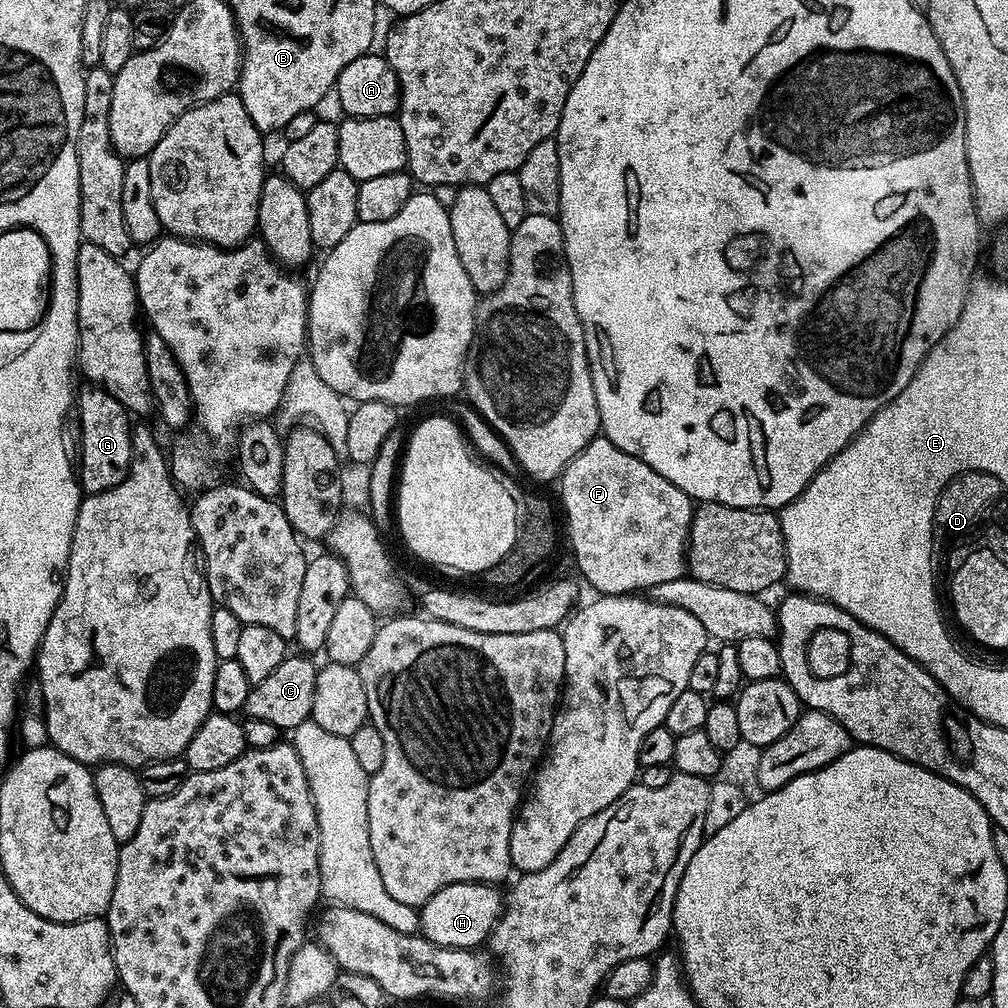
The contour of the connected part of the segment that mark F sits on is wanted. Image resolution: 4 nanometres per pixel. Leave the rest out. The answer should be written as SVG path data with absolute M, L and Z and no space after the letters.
M600 434L565 466L558 477L559 484L572 556L585 582L597 588L597 593L610 596L636 594L658 586L658 582L674 582L674 578L685 575L694 501L678 490L674 482L666 482L658 470L650 470L646 462L634 458L634 454L626 454L626 450L618 450L614 442Z

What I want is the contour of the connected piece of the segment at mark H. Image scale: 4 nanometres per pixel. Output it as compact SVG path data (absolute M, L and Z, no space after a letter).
M451 884L438 890L438 894L431 896L419 909L419 935L443 948L479 949L492 935L492 927L500 918L502 911L502 892L499 892L500 890L499 887L490 884Z

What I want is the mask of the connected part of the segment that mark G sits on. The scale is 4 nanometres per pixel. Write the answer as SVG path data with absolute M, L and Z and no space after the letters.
M91 382L85 383L77 391L74 401L74 416L78 421L80 419L80 428L78 424L78 479L81 489L85 493L105 492L114 486L118 486L128 477L128 471L132 465L132 429L133 425L128 424L130 413L128 409L123 408L114 398L99 384Z

